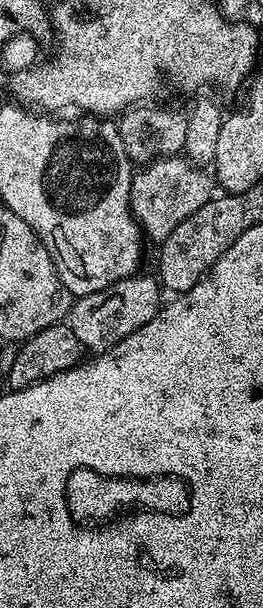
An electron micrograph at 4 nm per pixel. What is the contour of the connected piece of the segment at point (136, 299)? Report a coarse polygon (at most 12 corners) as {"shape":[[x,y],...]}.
{"shape":[[138,271],[74,300],[67,324],[104,353],[155,319],[156,276]]}

